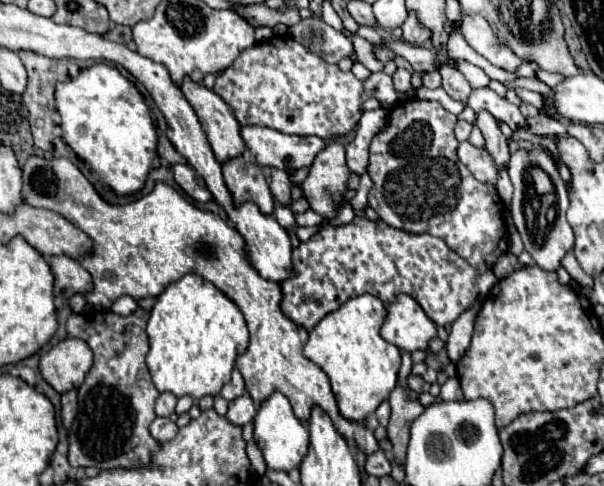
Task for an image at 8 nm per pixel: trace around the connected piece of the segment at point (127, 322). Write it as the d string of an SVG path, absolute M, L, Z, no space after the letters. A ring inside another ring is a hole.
M136 309L132 315L122 317L108 311L106 317L102 313L86 313L86 315L70 315L66 323L68 337L84 339L92 351L94 351L94 365L88 371L84 383L78 387L78 415L68 431L68 461L72 467L98 467L98 469L138 469L138 467L150 467L152 455L160 449L160 443L150 435L150 423L156 419L154 403L158 399L158 389L154 387L150 373L146 369L146 353L148 353L148 335L146 335L146 323L148 323L148 311ZM128 451L136 453L136 461L128 459Z

